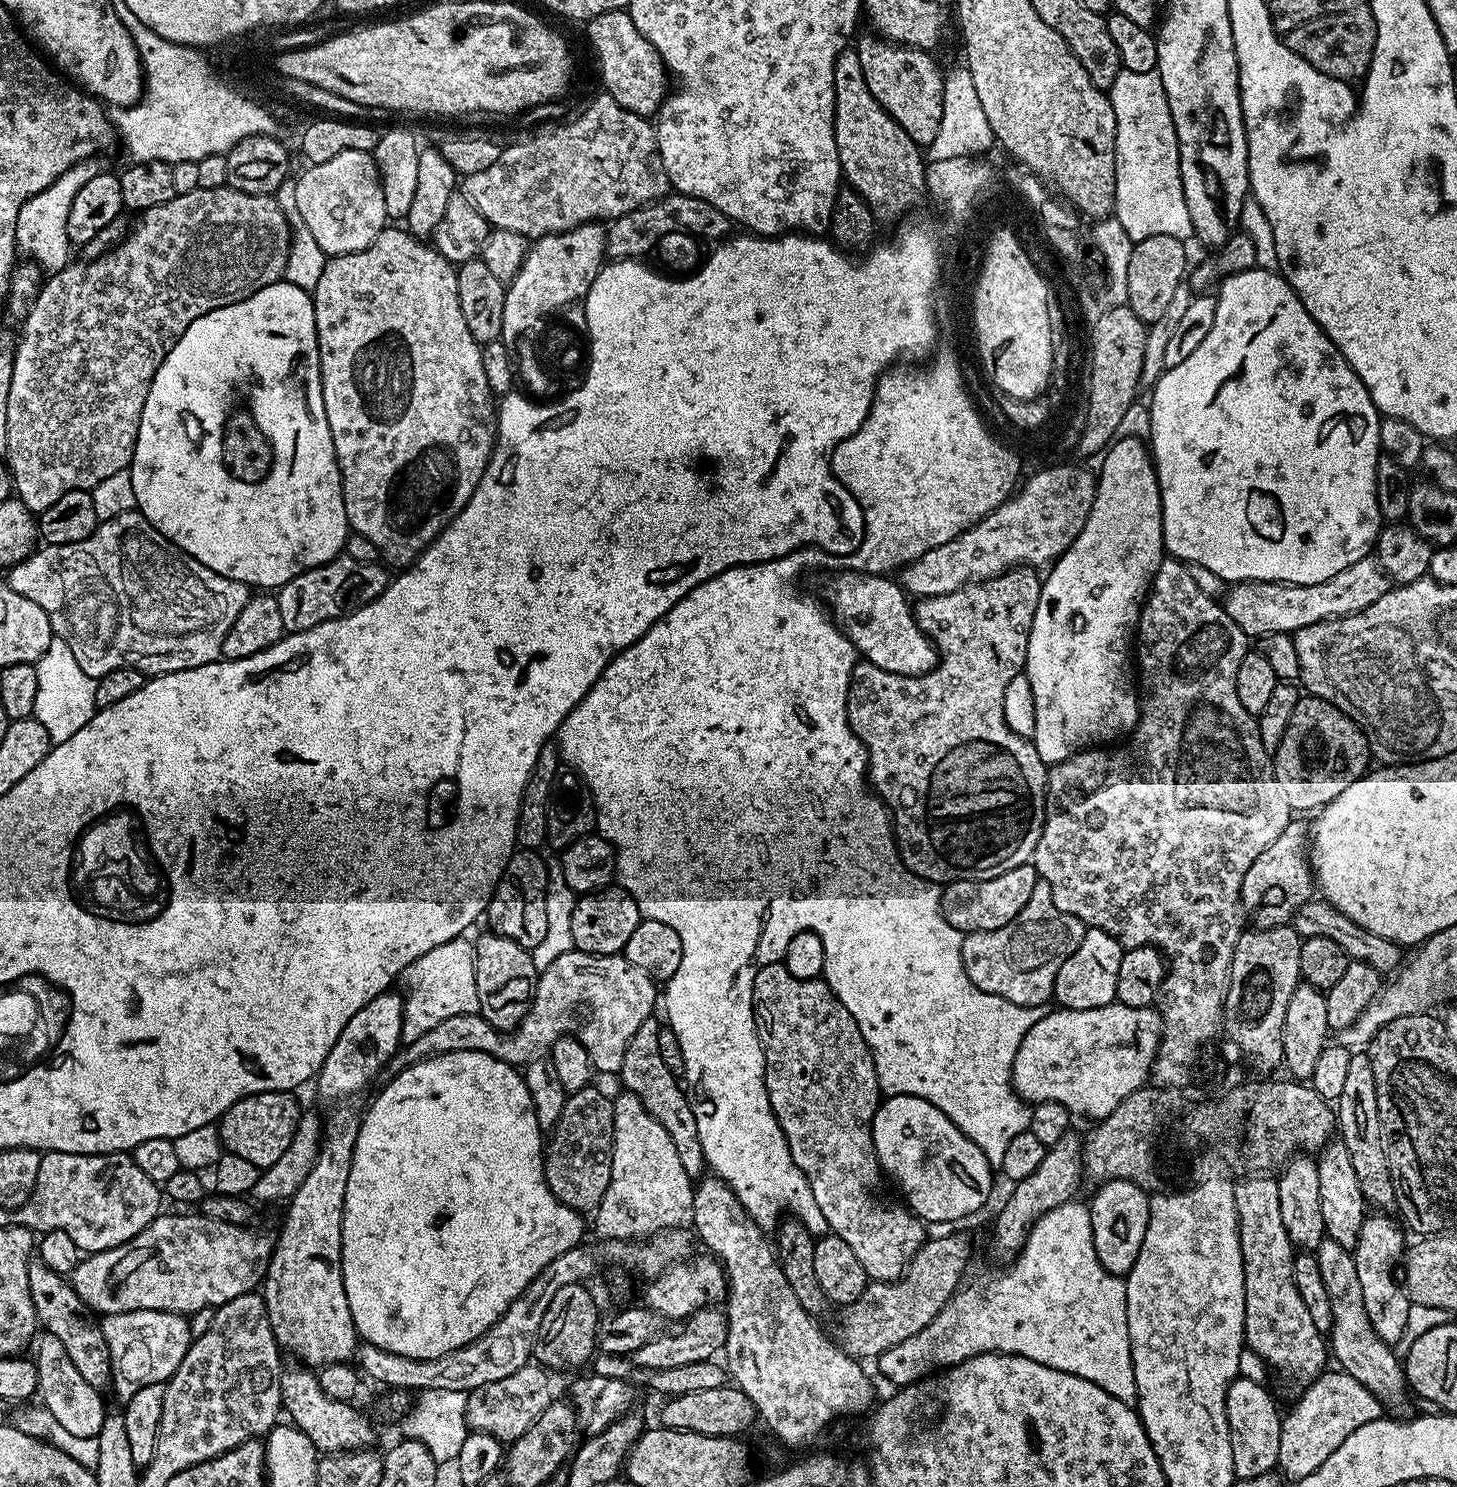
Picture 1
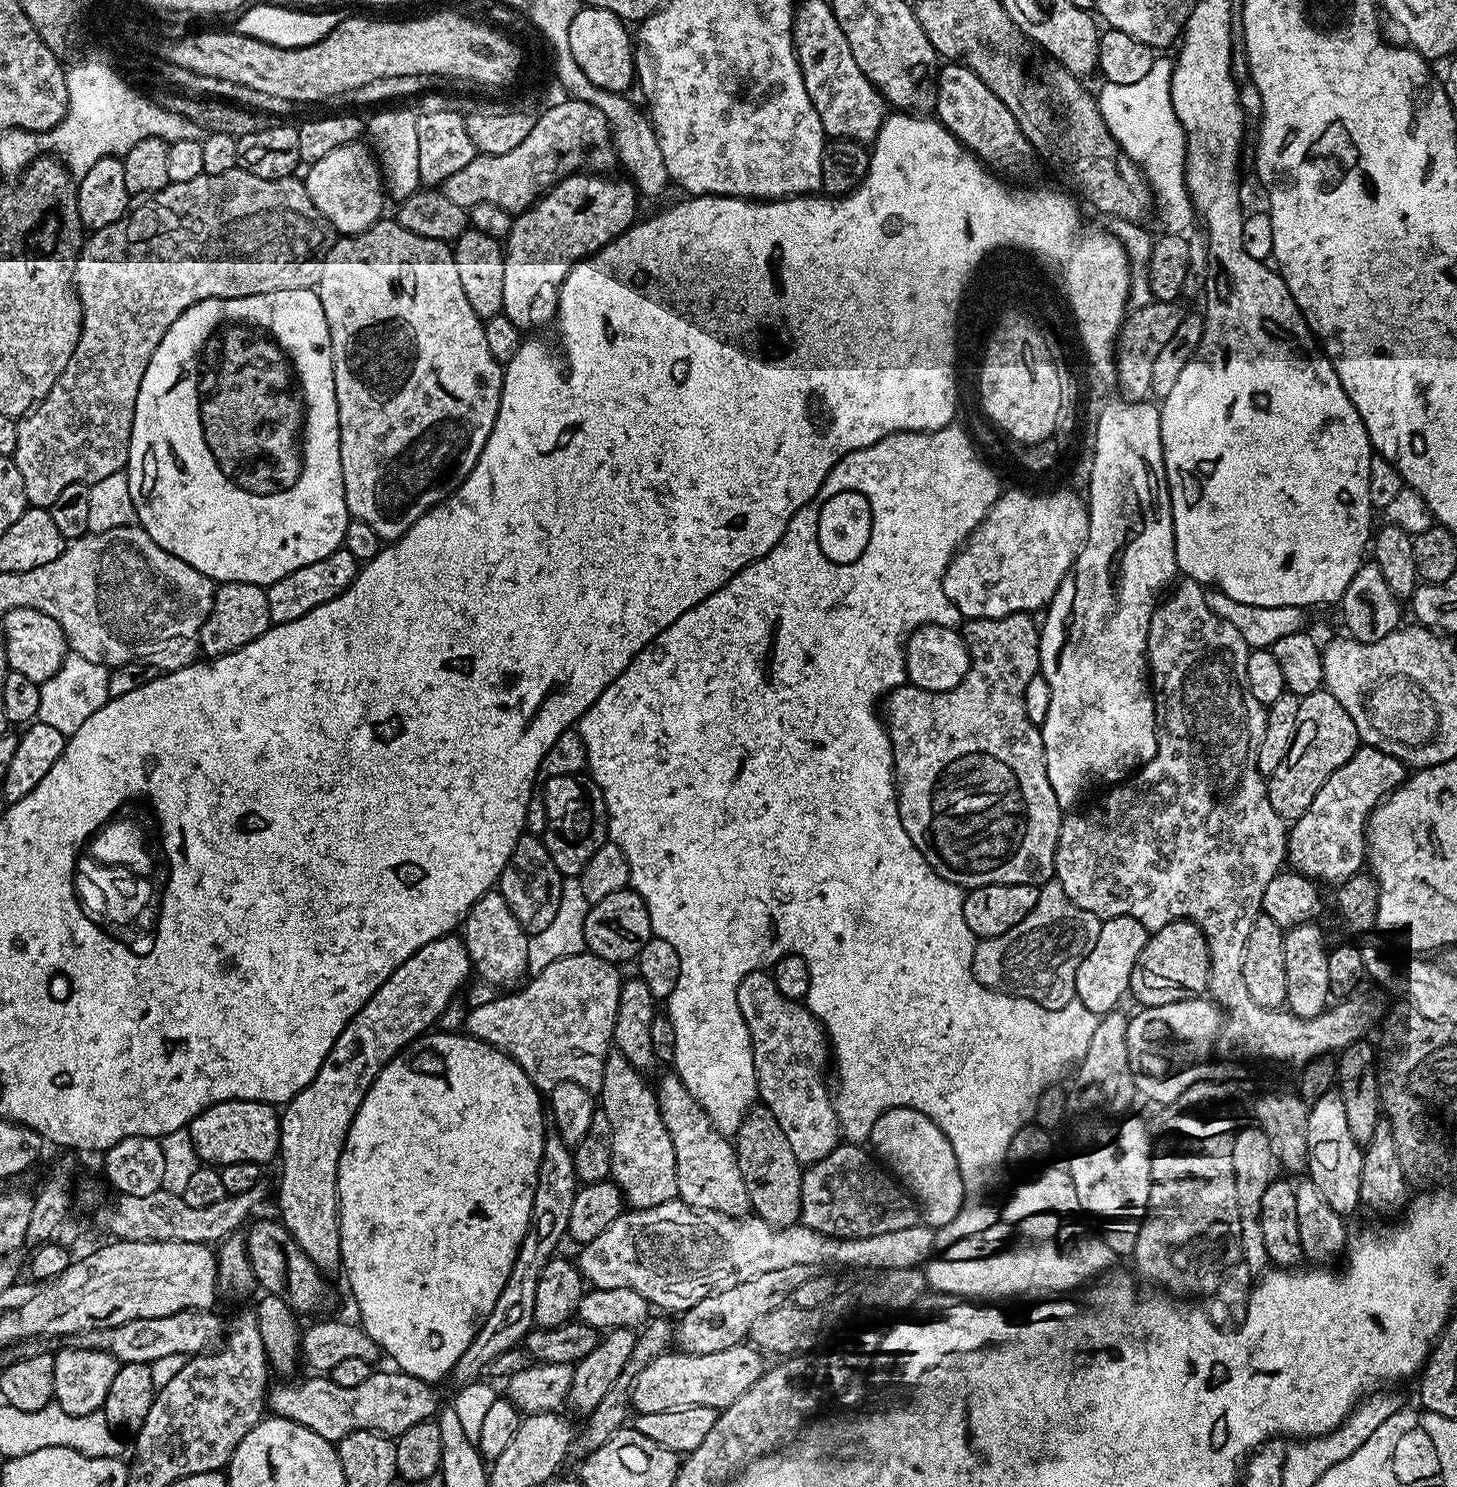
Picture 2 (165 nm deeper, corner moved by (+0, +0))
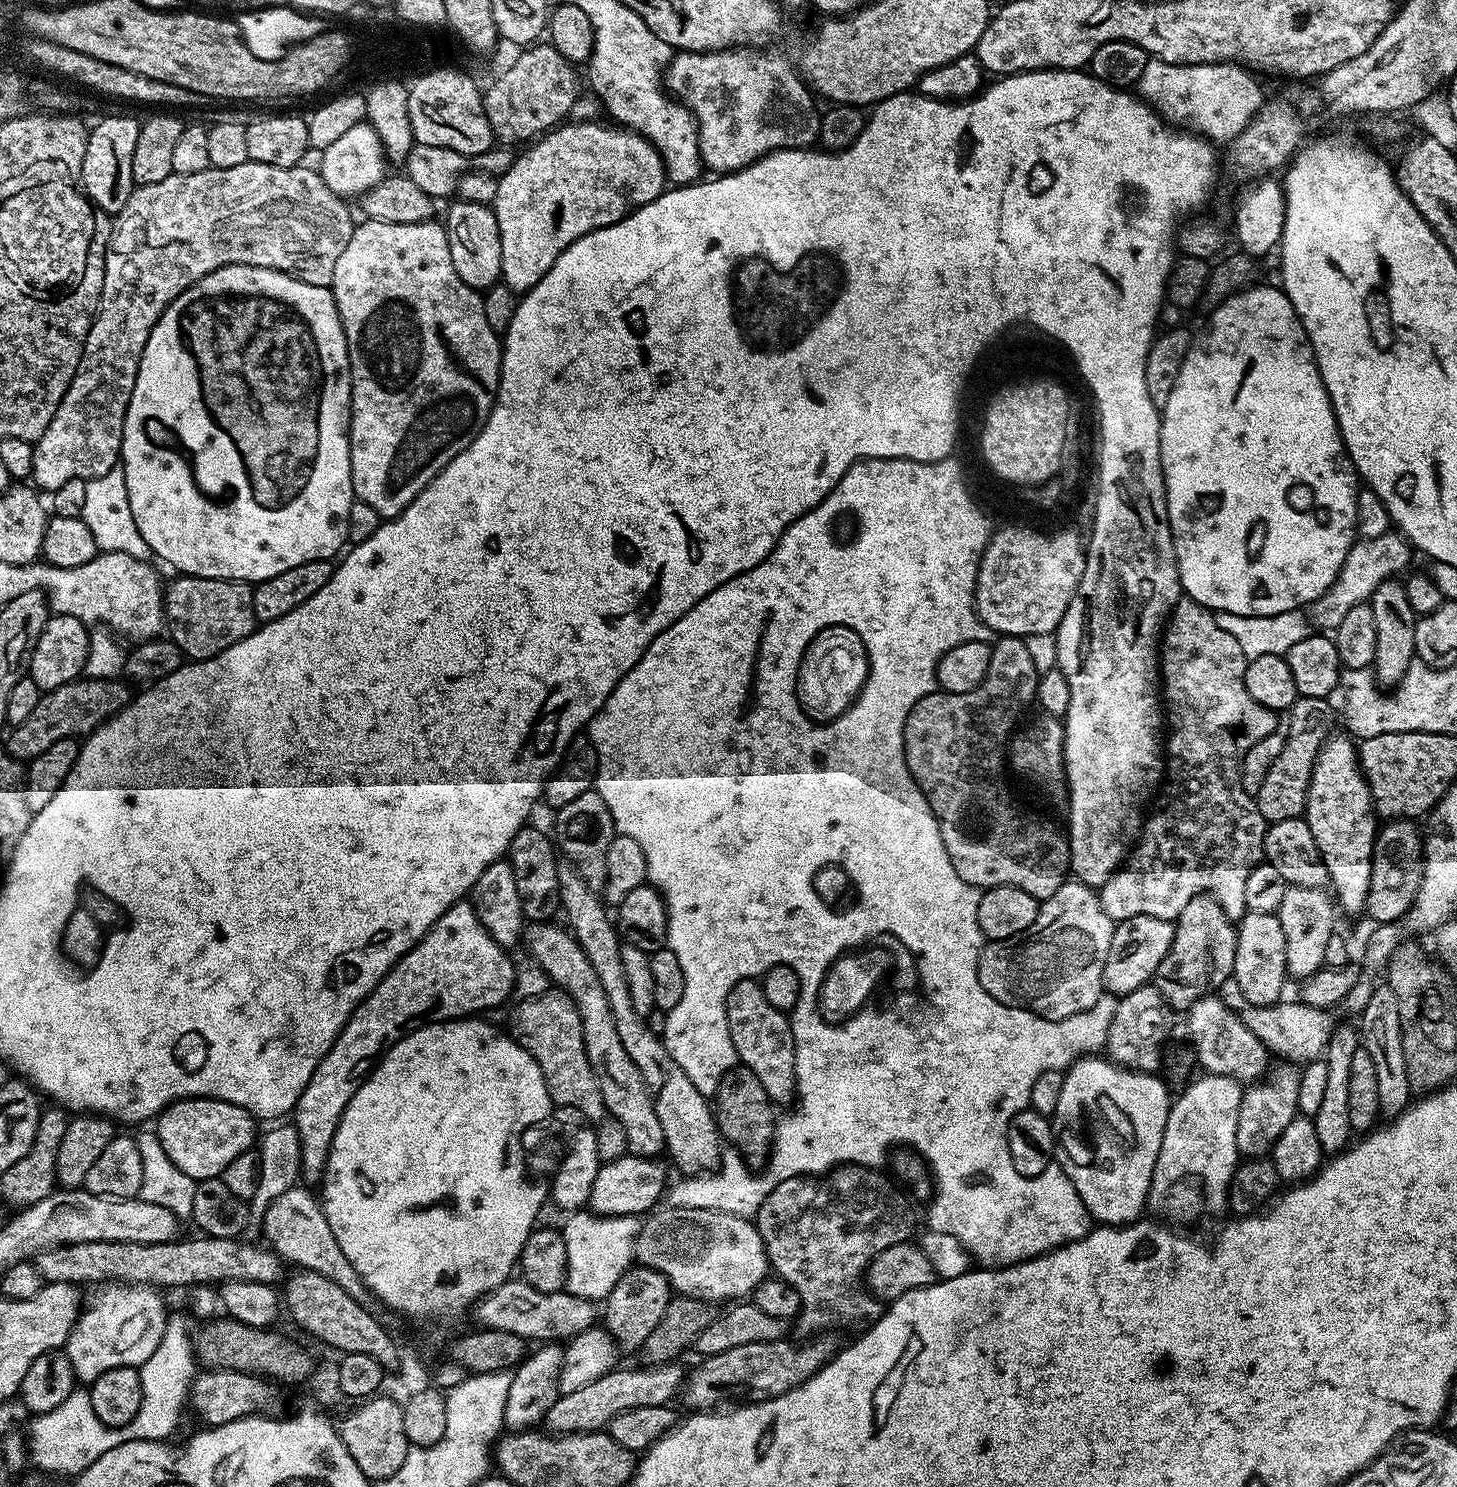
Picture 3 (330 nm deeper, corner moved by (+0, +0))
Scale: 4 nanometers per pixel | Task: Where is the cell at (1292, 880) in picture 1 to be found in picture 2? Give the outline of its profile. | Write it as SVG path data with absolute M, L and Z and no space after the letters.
M1361 745L1348 762L1330 774L1314 796L1314 802L1291 825L1287 863L1304 876L1325 880L1331 886L1345 884L1357 876L1365 867L1368 854L1368 817L1407 776L1406 766L1400 760L1376 747Z

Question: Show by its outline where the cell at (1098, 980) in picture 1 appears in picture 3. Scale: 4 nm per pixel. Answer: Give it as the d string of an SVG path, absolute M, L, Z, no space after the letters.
M1135 916L1119 921L1112 929L1110 954L1106 954L1104 986L1113 996L1119 998L1138 990L1155 977L1170 942L1174 942L1175 923L1162 916Z

